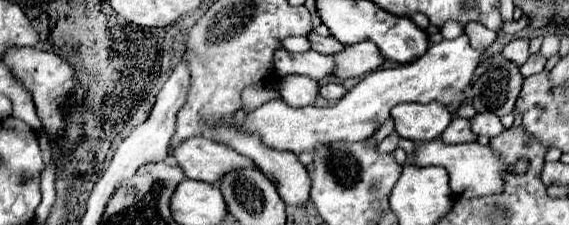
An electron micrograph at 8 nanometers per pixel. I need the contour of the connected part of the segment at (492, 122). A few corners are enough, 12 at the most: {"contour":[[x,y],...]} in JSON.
{"contour":[[494,113],[470,119],[476,135],[496,137],[504,131]]}

